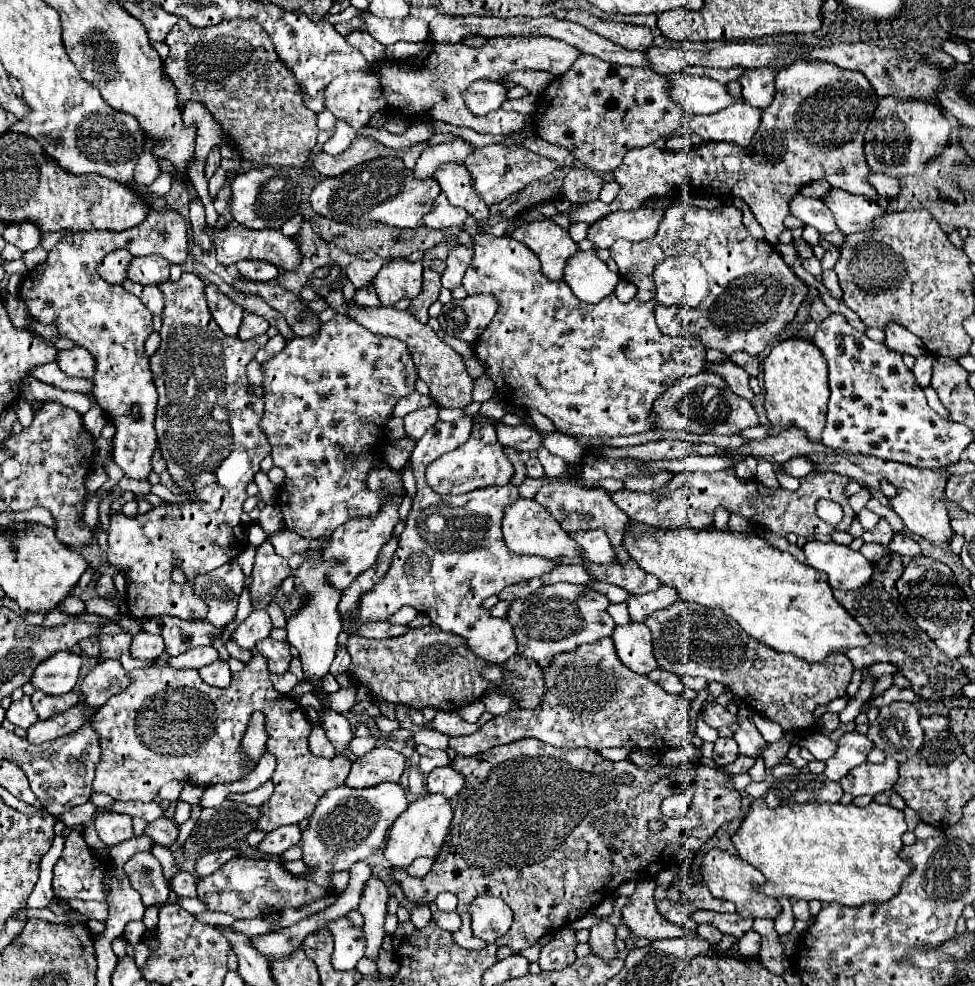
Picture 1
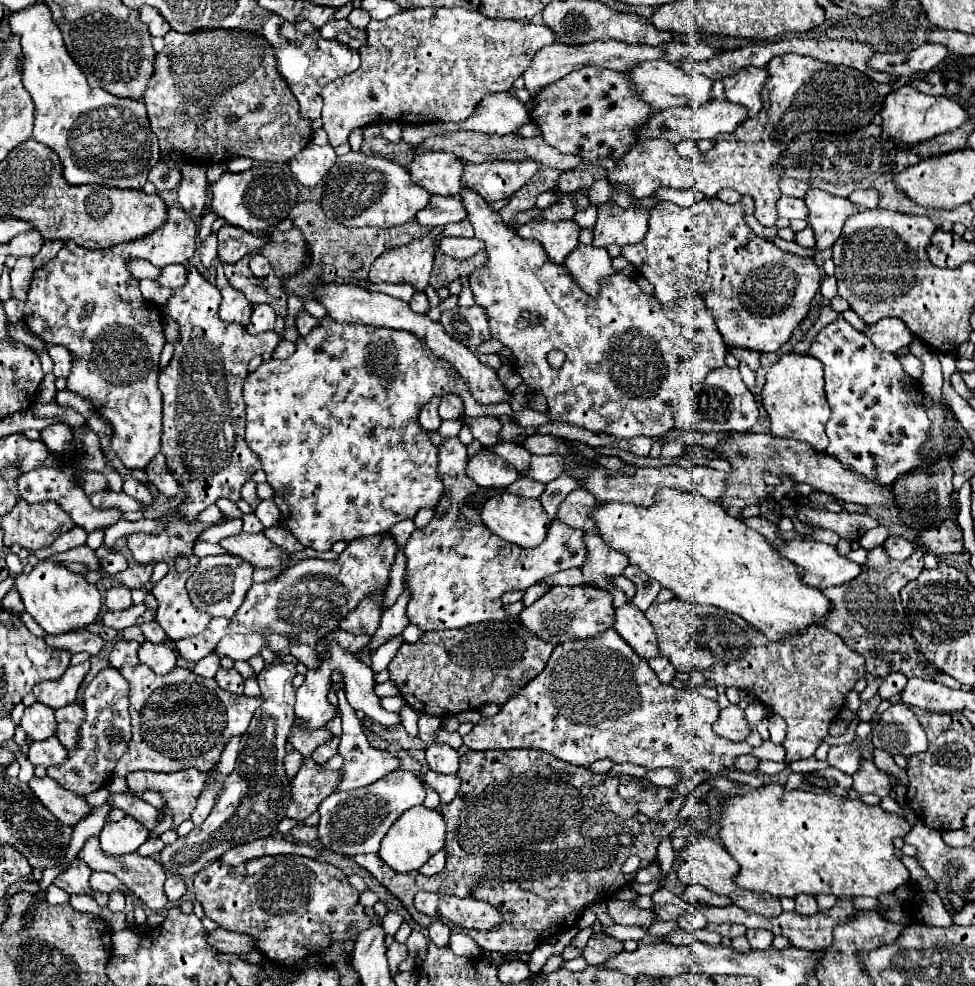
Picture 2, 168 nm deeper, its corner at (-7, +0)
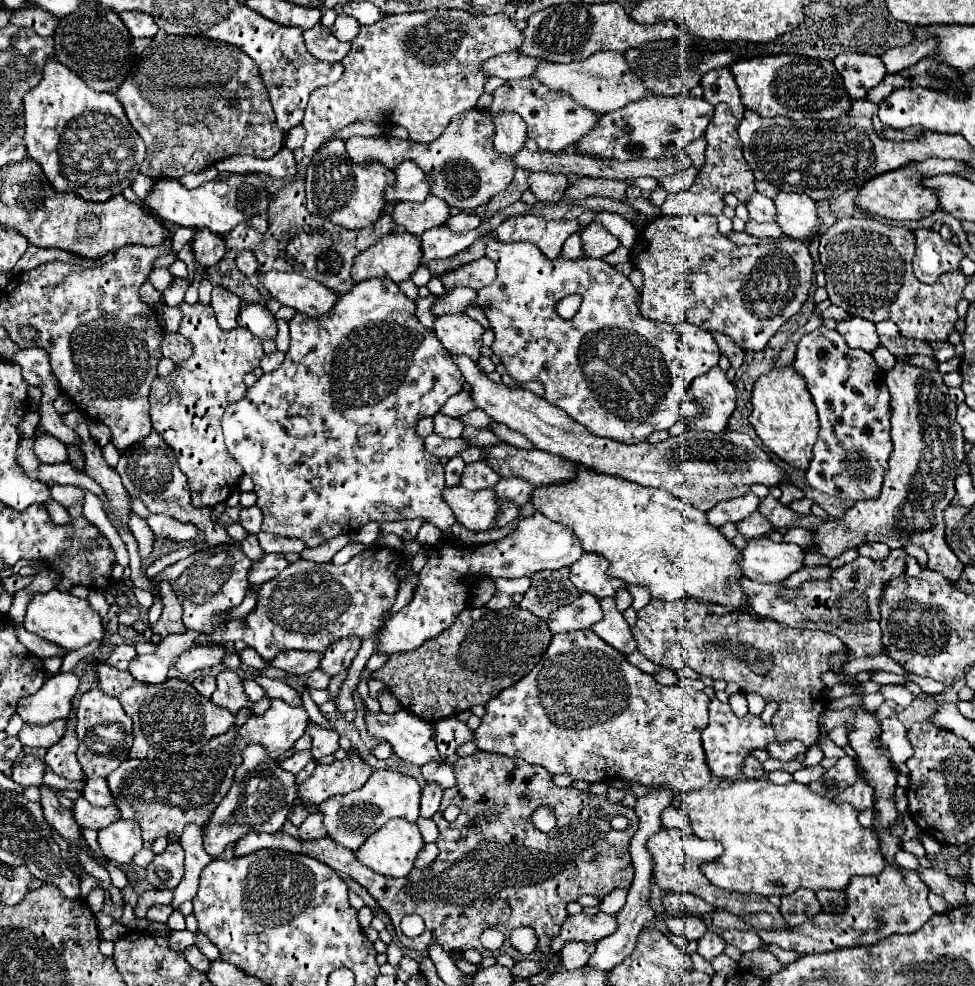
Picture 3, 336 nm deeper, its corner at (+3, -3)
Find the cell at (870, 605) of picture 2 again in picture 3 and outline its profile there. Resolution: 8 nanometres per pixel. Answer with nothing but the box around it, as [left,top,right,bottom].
[742,550,906,656]

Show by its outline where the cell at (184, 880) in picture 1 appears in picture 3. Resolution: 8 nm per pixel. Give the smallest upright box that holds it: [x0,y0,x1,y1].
[134,888,172,918]

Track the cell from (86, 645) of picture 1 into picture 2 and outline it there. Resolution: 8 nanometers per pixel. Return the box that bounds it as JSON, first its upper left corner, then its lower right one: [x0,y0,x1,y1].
[44,631,104,655]

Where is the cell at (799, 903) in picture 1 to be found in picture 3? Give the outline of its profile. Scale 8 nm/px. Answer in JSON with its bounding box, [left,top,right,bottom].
[780,888,820,926]

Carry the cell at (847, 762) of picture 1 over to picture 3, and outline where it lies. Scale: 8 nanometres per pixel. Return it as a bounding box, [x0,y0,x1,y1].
[794,764,826,784]

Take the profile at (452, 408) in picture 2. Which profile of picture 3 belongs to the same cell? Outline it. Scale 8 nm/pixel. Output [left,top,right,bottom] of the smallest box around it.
[440,392,476,418]

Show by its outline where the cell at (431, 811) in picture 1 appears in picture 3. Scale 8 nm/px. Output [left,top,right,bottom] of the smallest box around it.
[356,820,424,878]

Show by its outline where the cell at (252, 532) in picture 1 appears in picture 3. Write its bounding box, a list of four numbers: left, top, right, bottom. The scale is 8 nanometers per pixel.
[240,506,262,534]

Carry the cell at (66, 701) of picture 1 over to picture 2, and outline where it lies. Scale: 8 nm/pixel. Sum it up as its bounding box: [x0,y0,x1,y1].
[56,703,86,751]

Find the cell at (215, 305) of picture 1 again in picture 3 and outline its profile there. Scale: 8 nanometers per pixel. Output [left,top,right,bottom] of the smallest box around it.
[212,286,240,330]

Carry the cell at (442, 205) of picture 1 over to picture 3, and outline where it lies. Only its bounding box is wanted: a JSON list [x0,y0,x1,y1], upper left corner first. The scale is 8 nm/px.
[392,196,450,236]

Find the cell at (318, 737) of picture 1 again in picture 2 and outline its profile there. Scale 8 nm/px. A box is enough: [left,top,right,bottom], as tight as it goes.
[310,737,340,763]

